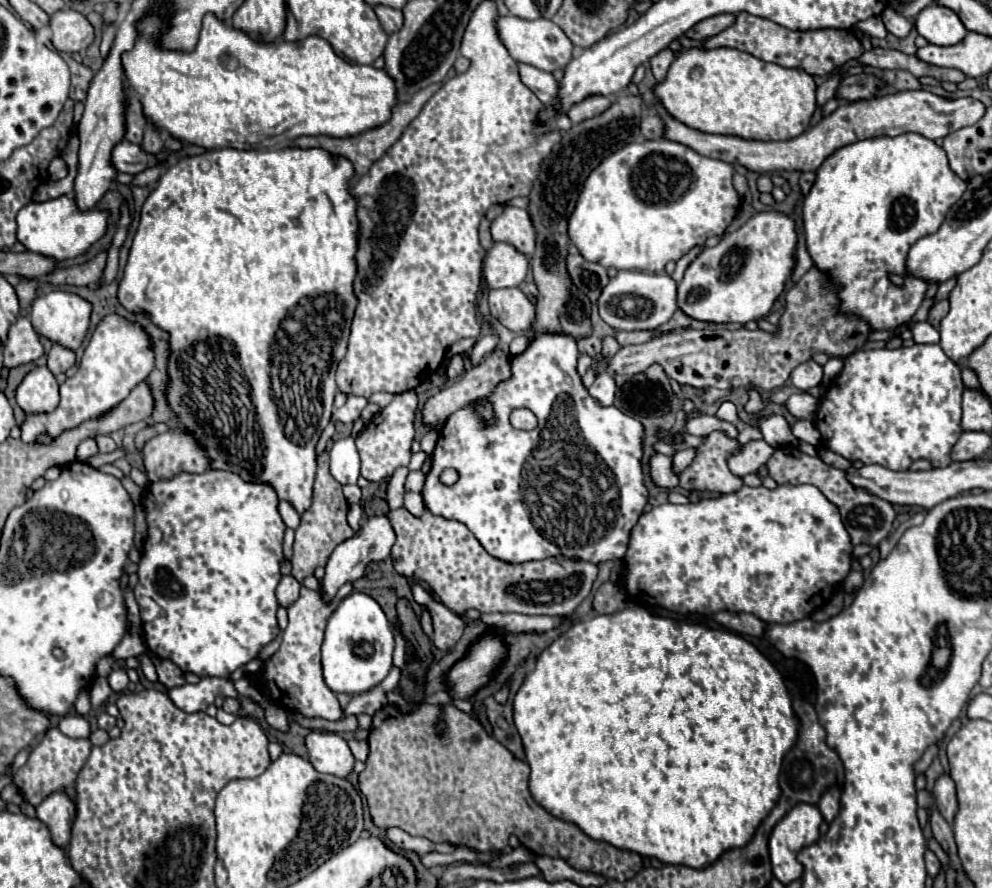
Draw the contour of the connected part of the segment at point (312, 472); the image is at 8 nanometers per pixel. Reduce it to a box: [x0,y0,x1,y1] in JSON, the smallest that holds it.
[118,148,360,514]

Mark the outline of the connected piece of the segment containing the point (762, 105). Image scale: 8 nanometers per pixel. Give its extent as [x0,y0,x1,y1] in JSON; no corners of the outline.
[656,48,816,140]

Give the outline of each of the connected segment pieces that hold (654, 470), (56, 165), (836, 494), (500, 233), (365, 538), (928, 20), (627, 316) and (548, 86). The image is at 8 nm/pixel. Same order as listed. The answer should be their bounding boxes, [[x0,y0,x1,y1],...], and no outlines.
[[650,452,680,490],[48,156,68,180],[766,446,896,548],[490,206,534,258],[322,516,394,600],[914,4,968,46],[598,270,676,330],[518,64,558,108]]

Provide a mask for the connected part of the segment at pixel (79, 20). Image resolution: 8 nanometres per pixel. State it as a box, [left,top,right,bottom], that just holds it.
[50,10,94,52]

